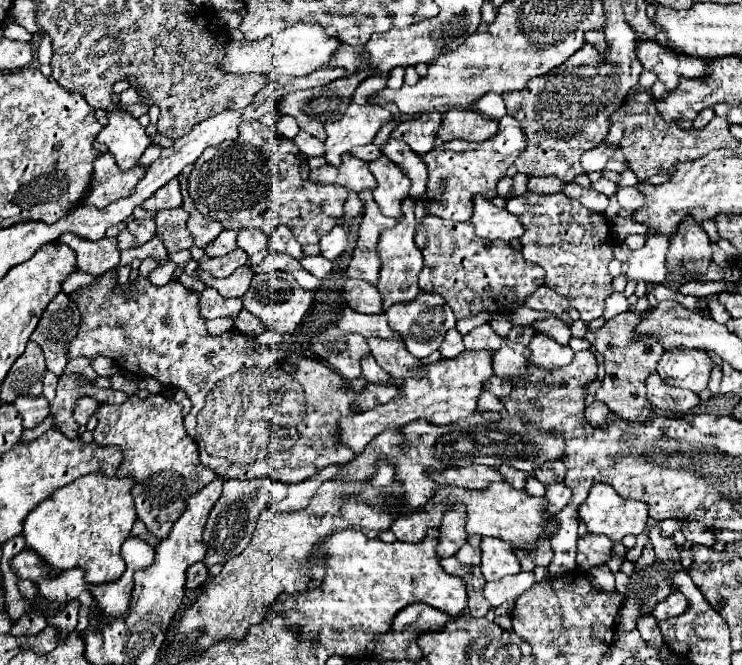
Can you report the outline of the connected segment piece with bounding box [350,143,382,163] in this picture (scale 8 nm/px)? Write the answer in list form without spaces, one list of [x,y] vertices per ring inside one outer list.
[[[370,143],[370,145],[364,145],[364,147],[354,147],[354,151],[350,151],[354,157],[358,157],[358,159],[362,159],[362,161],[374,161],[374,159],[378,159],[382,153],[380,153],[380,149],[374,145],[374,143]]]

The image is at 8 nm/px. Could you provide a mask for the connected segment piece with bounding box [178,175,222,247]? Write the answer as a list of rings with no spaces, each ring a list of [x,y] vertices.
[[[178,175],[178,181],[182,185],[182,195],[184,195],[184,209],[190,213],[190,219],[188,219],[188,229],[190,233],[194,235],[194,245],[196,247],[206,247],[208,243],[214,241],[214,237],[220,235],[222,231],[222,223],[218,221],[212,221],[212,219],[206,219],[204,215],[200,215],[194,207],[194,201],[190,199],[190,193],[188,193],[188,175]]]

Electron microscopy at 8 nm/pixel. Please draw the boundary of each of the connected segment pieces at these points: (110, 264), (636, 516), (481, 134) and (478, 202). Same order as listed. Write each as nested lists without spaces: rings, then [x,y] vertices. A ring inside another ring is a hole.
[[[60,235],[60,243],[66,243],[76,253],[76,271],[90,273],[94,277],[104,275],[106,271],[118,267],[120,263],[120,251],[118,241],[104,237],[98,241],[78,239],[78,235]]]
[[[596,483],[590,489],[590,495],[578,507],[578,513],[580,513],[580,517],[582,517],[582,521],[584,521],[586,529],[588,529],[588,533],[606,535],[612,541],[622,541],[626,535],[640,535],[646,529],[646,521],[648,521],[648,509],[646,509],[644,503],[620,497],[606,483]]]
[[[452,109],[444,113],[442,125],[438,129],[438,137],[442,141],[450,139],[466,139],[466,141],[486,141],[498,133],[498,121],[484,119],[476,111]]]
[[[482,195],[474,197],[474,215],[472,223],[476,229],[476,235],[482,239],[502,239],[512,241],[516,237],[524,235],[524,227],[506,209],[498,209],[490,199],[482,199]]]

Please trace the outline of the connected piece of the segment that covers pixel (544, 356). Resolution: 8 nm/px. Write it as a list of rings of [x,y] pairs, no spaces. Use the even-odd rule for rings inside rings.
[[[536,333],[532,337],[532,341],[528,343],[530,349],[530,361],[536,367],[542,369],[556,369],[556,367],[564,367],[574,359],[574,353],[568,345],[560,345],[556,343],[552,337],[544,335],[544,333]]]

